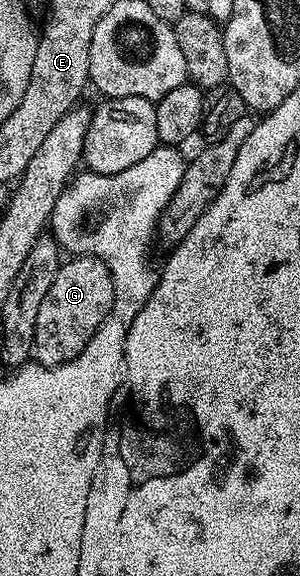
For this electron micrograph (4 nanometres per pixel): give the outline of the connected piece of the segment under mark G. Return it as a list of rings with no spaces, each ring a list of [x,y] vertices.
[[[78,254],[62,261],[39,308],[39,320],[35,320],[32,357],[41,366],[58,366],[79,356],[91,336],[95,336],[99,324],[103,324],[107,312],[111,312],[112,303],[113,281],[103,260],[90,254]]]

